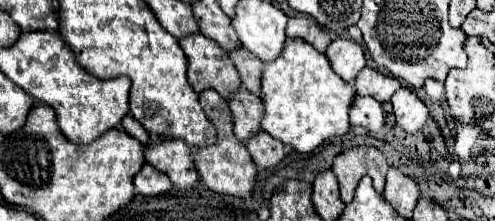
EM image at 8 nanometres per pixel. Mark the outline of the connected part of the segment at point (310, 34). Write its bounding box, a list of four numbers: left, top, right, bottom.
[287,17,331,51]

